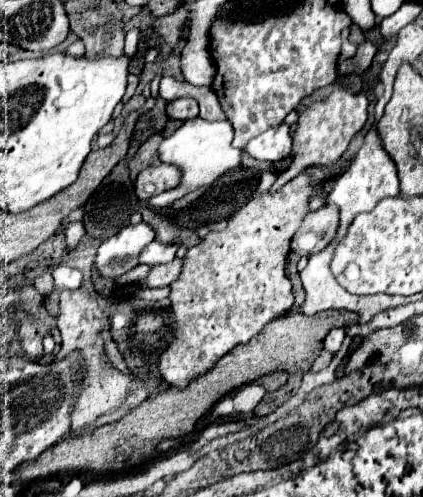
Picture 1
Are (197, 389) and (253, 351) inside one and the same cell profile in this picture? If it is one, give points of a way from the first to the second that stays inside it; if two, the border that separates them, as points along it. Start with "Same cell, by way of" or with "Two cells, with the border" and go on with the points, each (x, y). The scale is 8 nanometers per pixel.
Same cell, by way of (224, 375)

